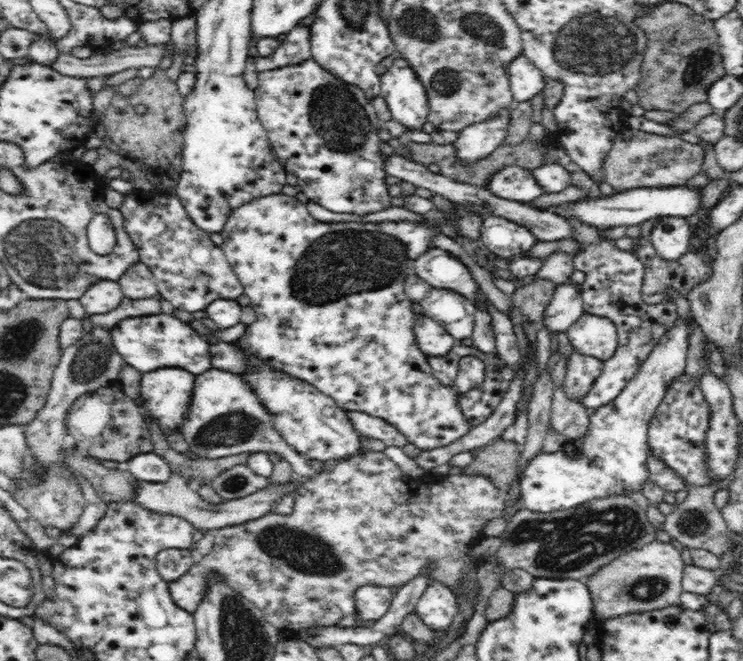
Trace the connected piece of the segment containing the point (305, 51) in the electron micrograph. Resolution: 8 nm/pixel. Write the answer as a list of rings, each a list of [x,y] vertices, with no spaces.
[[[295,26],[286,33],[286,38],[270,56],[259,56],[250,63],[256,72],[264,72],[286,66],[292,66],[311,58],[310,29],[307,26]]]

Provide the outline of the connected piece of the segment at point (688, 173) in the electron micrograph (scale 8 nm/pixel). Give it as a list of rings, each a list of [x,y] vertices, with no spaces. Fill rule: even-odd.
[[[626,127],[616,135],[610,153],[602,162],[602,177],[615,192],[626,192],[632,188],[682,186],[702,172],[704,157],[705,152],[699,144],[674,135],[662,136]]]

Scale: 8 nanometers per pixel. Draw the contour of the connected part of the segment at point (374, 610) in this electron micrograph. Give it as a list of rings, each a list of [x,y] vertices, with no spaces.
[[[365,584],[355,590],[354,602],[357,618],[365,620],[378,620],[389,609],[393,593],[390,587]]]

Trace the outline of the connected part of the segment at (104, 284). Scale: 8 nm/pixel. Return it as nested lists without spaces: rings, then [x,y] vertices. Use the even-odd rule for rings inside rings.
[[[98,280],[84,292],[79,301],[89,315],[97,317],[118,308],[124,297],[118,281]]]

